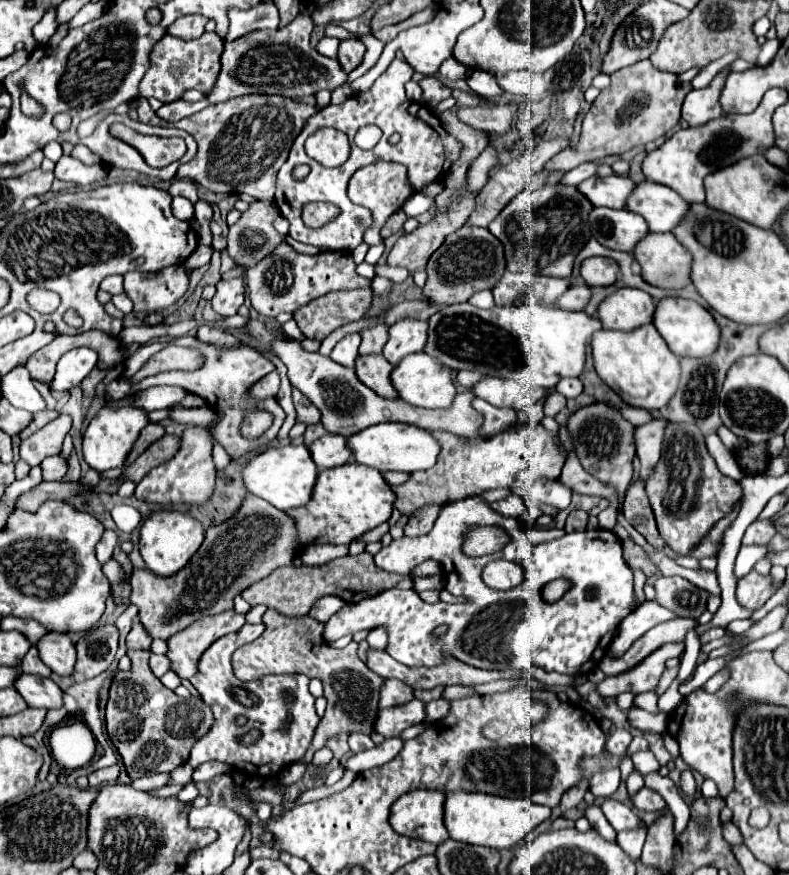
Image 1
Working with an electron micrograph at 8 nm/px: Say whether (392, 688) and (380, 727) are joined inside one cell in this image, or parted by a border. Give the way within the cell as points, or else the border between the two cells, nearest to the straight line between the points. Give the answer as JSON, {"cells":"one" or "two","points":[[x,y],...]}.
{"cells":"two","points":[[379,709],[386,709],[389,707],[399,706],[403,703],[408,703],[410,700],[413,700],[414,698]]}

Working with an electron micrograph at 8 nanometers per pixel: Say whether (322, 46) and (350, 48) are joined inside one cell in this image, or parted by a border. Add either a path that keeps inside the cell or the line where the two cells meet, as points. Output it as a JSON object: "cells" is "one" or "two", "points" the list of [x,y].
{"cells":"two","points":[[337,58],[339,53],[339,43],[341,43],[341,41]]}

